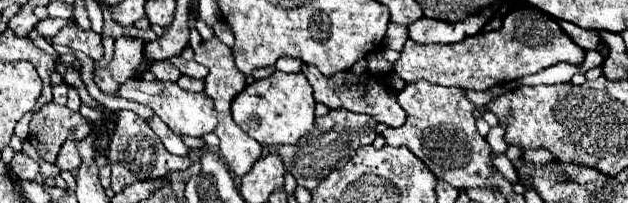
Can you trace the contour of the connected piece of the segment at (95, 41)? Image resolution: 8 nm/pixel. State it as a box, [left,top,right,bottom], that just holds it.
[54,24,104,60]

